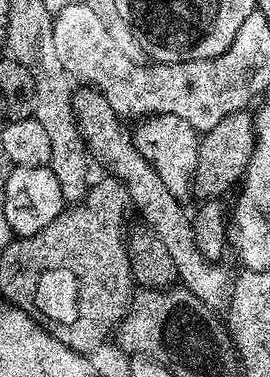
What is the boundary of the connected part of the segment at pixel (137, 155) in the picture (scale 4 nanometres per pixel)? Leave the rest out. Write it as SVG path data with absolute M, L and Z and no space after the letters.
M80 86L72 97L72 112L90 158L96 164L99 162L104 172L120 179L128 188L128 197L134 210L139 210L144 221L152 227L150 230L153 235L168 249L180 284L200 297L202 303L212 310L219 311L226 308L228 303L235 303L232 272L222 271L222 266L208 263L205 257L201 257L201 249L197 249L197 241L193 237L189 211L183 208L186 206L181 200L169 193L165 181L161 181L161 173L157 173L157 169L145 161L132 132L123 128L124 120L109 105L104 95L94 87Z

